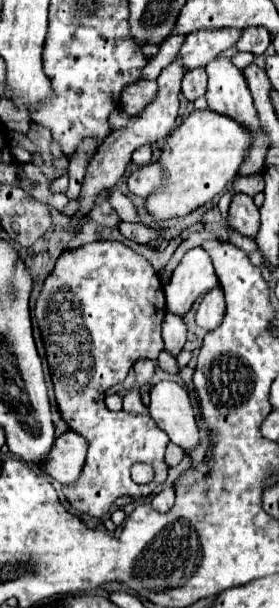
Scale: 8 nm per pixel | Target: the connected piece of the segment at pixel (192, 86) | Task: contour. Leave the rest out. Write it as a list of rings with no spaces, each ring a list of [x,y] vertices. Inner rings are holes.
[[[195,68],[195,70],[191,70],[191,72],[187,72],[183,76],[181,92],[183,92],[183,96],[189,102],[193,102],[199,96],[203,96],[205,90],[207,90],[207,74],[205,74],[205,68]]]

